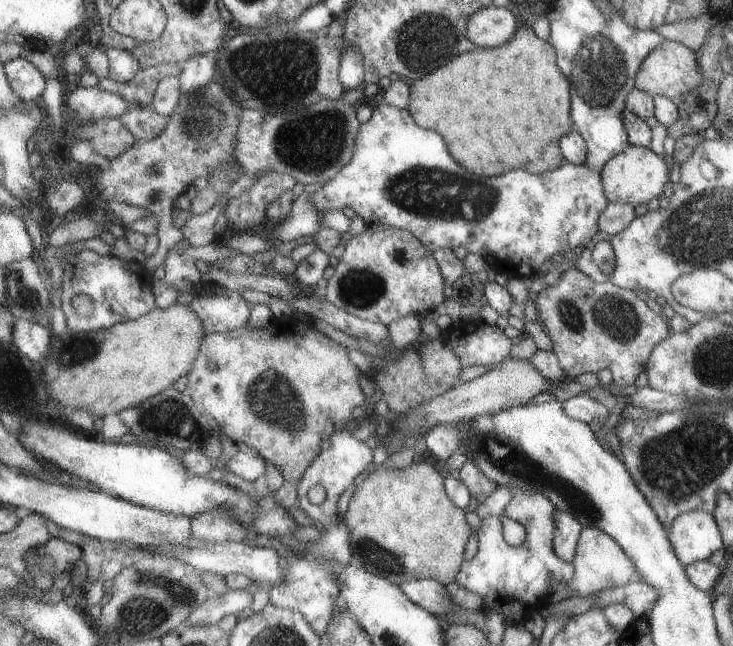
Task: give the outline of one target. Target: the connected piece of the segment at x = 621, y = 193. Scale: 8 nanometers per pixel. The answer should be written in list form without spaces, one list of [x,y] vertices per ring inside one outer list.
[[[629,144],[622,152],[607,160],[600,171],[602,192],[607,203],[628,203],[634,208],[654,197],[659,198],[663,186],[673,177],[673,167],[668,158],[657,156],[649,147]]]

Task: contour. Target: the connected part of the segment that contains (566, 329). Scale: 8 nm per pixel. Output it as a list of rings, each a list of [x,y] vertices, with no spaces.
[[[575,268],[565,270],[553,286],[547,286],[539,293],[531,295],[531,299],[531,315],[543,326],[558,366],[569,380],[575,380],[583,373],[596,374],[606,368],[611,373],[610,384],[613,386],[623,388],[633,385],[638,374],[644,372],[651,350],[670,334],[667,319],[661,313],[651,311],[648,308],[649,302],[639,300],[633,291],[614,286],[608,281],[589,281]]]

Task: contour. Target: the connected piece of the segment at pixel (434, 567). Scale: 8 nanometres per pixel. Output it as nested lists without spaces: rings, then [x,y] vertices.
[[[415,462],[412,466],[405,469],[394,470],[391,468],[385,468],[385,466],[379,466],[371,472],[362,477],[354,491],[354,495],[350,500],[347,512],[344,514],[344,520],[349,526],[351,532],[351,545],[354,550],[354,560],[352,566],[357,568],[363,568],[363,570],[374,573],[376,576],[381,576],[386,580],[389,580],[392,584],[401,585],[406,581],[416,579],[432,579],[439,582],[443,587],[448,585],[454,577],[458,575],[457,570],[462,567],[463,562],[463,550],[465,550],[465,542],[467,538],[471,536],[471,528],[467,525],[464,518],[463,510],[453,505],[444,492],[442,483],[443,478],[434,470],[427,462]]]

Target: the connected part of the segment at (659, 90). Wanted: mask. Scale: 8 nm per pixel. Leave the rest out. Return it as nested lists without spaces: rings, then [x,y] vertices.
[[[664,39],[643,58],[632,80],[635,89],[644,91],[651,97],[660,95],[671,100],[678,98],[679,95],[696,88],[700,82],[695,52],[677,42]]]

